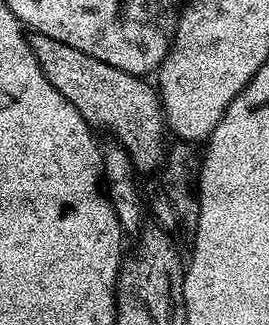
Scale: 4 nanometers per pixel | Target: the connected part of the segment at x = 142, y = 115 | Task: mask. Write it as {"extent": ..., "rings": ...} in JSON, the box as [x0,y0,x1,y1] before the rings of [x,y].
{"extent":[30,34,166,172],"rings":[[[33,34],[30,42],[38,65],[42,65],[42,73],[46,73],[46,81],[82,113],[93,129],[113,135],[112,139],[129,155],[137,172],[161,170],[166,154],[164,107],[160,104],[159,90],[153,84],[151,87],[147,78],[114,69],[114,65],[82,53],[82,49],[62,45],[54,37]]]}

